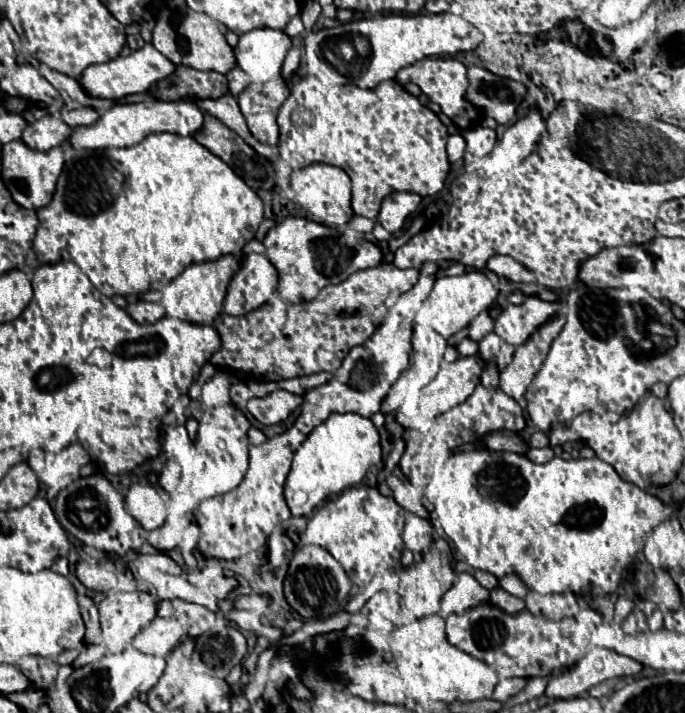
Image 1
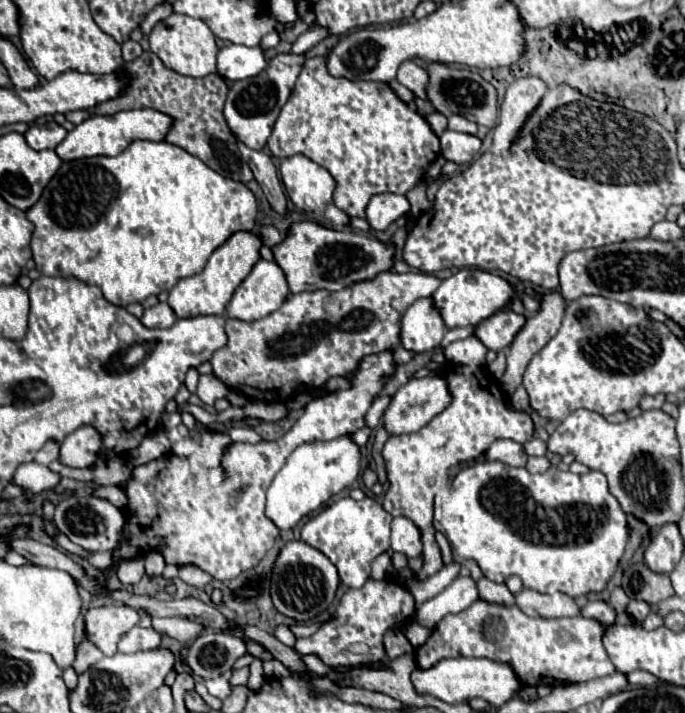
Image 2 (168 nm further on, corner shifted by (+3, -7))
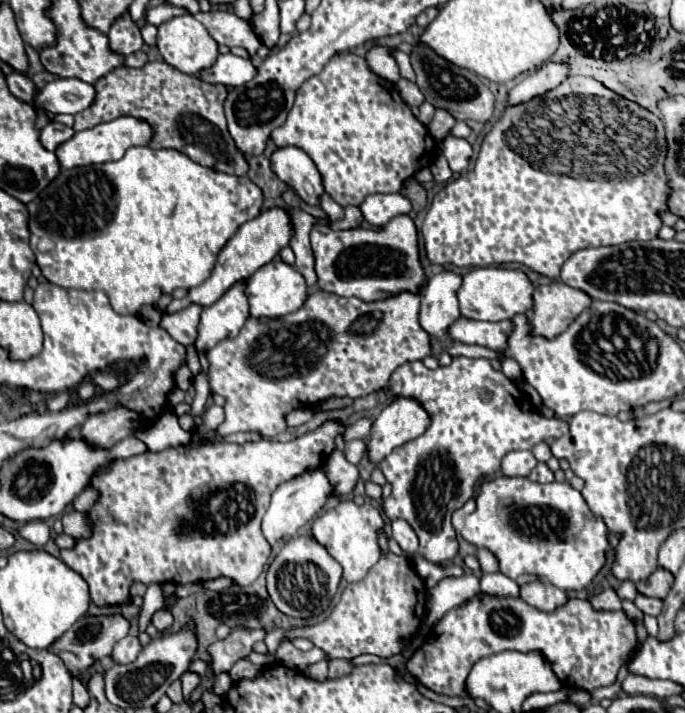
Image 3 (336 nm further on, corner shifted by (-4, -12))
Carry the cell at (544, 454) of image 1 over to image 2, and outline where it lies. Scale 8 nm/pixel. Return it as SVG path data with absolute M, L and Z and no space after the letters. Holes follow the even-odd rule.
M529 457L527 461L527 471L529 473L545 473L551 467L547 457Z

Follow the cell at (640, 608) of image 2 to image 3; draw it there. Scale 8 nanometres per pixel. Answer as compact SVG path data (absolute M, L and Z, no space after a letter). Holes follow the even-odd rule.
M638 594L638 598L634 600L634 604L636 604L644 614L650 614L650 616L658 616L660 610L662 610L662 600L658 600L658 598L648 598L648 596L642 596L642 594Z

